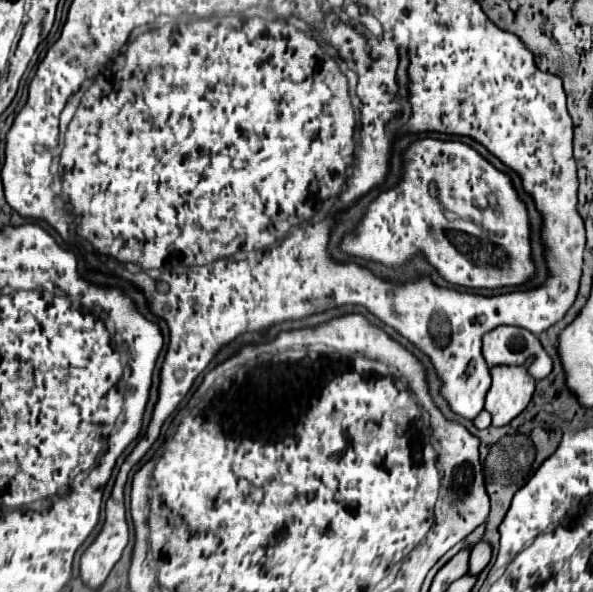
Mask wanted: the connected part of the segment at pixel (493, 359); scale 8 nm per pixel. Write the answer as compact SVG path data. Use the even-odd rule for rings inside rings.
M504 325L504 327L496 327L496 329L488 331L484 335L484 339L482 339L482 355L484 355L486 363L488 363L488 367L494 367L494 365L524 365L524 363L528 363L528 367L530 367L528 371L536 381L544 379L552 371L552 359L548 357L548 353L540 345L538 337L532 335L526 329L520 329L520 327Z

